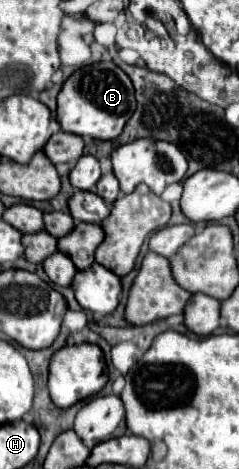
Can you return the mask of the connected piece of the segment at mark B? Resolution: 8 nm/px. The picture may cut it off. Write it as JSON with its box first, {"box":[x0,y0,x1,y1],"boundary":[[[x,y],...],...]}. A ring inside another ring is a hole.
{"box":[56,62,136,140],"boundary":[[[98,62],[76,70],[64,82],[58,94],[56,118],[64,132],[100,138],[100,140],[112,140],[122,132],[130,116],[134,114],[134,108],[136,108],[134,86],[126,76],[126,72],[118,68],[114,62]]]}

